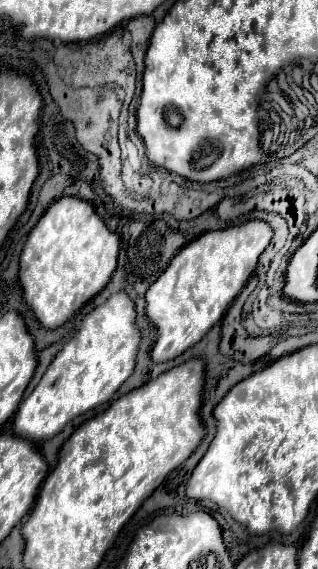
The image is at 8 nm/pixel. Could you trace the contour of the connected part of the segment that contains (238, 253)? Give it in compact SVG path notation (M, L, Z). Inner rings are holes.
M250 220L224 230L206 232L172 258L168 270L164 270L146 292L146 316L158 332L150 352L156 364L174 360L206 336L246 286L256 270L258 256L266 250L272 236L274 232L266 222Z

